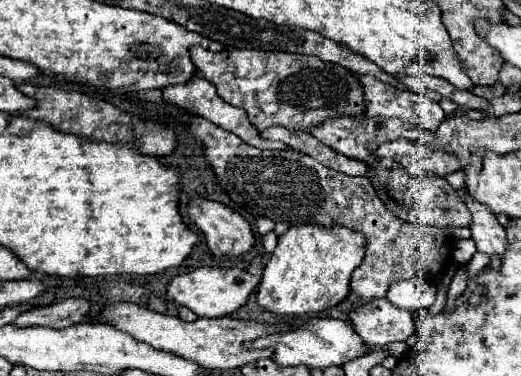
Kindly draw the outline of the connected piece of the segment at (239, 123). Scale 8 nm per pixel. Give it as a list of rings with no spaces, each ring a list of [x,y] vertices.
[[[194,74],[192,80],[186,82],[186,84],[166,86],[166,88],[162,90],[162,98],[164,98],[166,102],[178,106],[178,108],[184,108],[184,110],[188,110],[188,112],[192,112],[192,114],[198,114],[198,116],[210,120],[212,124],[216,124],[216,126],[220,126],[220,128],[224,128],[224,130],[234,132],[234,134],[240,136],[246,144],[252,144],[252,146],[256,146],[256,148],[270,148],[270,150],[276,150],[276,148],[278,148],[278,150],[280,150],[280,148],[286,150],[286,148],[288,148],[288,146],[282,144],[282,142],[272,142],[272,140],[260,138],[258,130],[248,122],[246,112],[244,112],[242,108],[236,108],[236,106],[230,106],[228,102],[224,102],[224,100],[216,94],[216,88],[214,88],[206,78],[202,78],[202,76],[198,76],[198,74]]]

